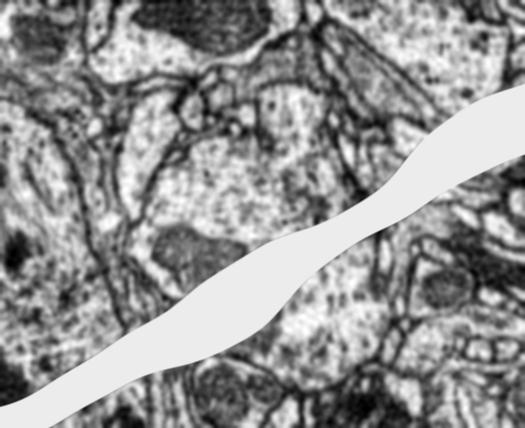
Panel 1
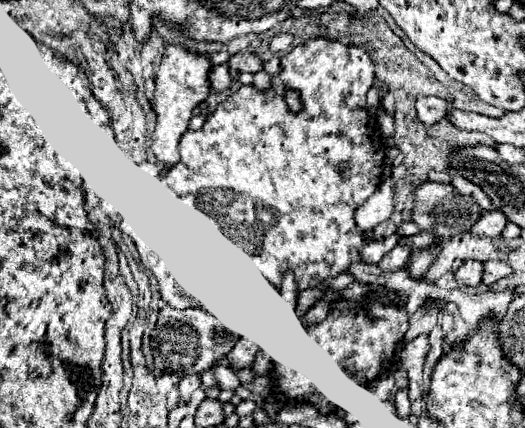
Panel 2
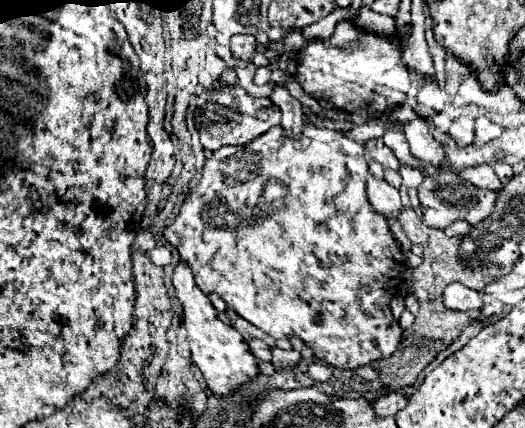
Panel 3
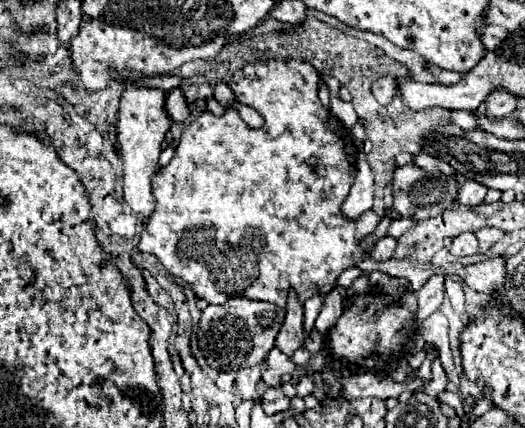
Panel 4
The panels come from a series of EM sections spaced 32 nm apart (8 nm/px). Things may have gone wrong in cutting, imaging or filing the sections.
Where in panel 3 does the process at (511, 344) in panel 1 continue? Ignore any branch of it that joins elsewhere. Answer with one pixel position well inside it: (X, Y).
(485, 130)

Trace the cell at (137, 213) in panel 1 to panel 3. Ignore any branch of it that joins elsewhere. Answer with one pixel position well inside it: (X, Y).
(219, 349)

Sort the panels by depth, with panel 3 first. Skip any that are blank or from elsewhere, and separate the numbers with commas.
3, 2, 4, 1

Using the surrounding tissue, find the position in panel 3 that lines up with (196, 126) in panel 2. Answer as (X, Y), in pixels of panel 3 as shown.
(217, 300)

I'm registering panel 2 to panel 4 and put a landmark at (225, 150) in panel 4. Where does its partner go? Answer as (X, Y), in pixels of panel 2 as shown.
(256, 129)

